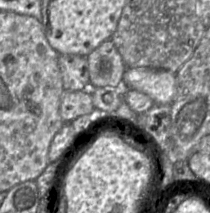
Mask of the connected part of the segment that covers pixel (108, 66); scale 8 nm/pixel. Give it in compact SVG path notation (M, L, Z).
M111 39L105 40L88 56L90 88L118 87L127 69Z

